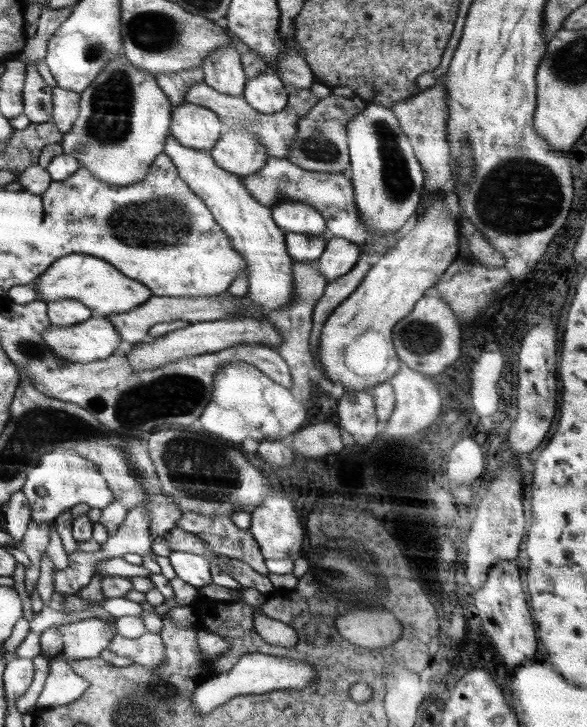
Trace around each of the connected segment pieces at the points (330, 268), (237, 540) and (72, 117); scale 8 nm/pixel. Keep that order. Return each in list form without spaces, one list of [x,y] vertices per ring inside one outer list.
[[[329,236],[327,244],[314,264],[327,282],[330,282],[352,269],[364,250],[356,243],[342,237]]]
[[[183,512],[176,527],[195,534],[218,554],[241,560],[260,574],[268,574],[260,545],[250,530],[236,526],[228,516],[204,516],[199,512]]]
[[[63,88],[53,89],[53,113],[51,120],[62,136],[73,128],[79,115],[80,93]]]

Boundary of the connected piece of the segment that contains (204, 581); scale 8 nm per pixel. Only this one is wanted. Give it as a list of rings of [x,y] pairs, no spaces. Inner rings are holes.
[[[174,552],[167,556],[175,573],[184,582],[201,588],[212,583],[210,563],[199,554]]]

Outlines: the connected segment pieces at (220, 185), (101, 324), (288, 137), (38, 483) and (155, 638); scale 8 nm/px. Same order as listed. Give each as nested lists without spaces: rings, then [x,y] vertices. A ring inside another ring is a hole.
[[[170,135],[168,140],[166,140],[166,144],[164,144],[163,154],[166,155],[166,157],[170,157],[170,161],[176,166],[178,174],[180,178],[184,180],[184,183],[198,198],[206,203],[216,222],[228,235],[232,246],[241,254],[240,256],[242,256],[242,260],[244,260],[247,270],[245,278],[248,282],[248,292],[246,296],[248,296],[252,302],[262,307],[267,313],[288,304],[288,302],[292,300],[292,266],[295,262],[288,256],[285,231],[276,226],[271,208],[260,204],[260,201],[257,201],[248,194],[248,190],[246,190],[244,184],[242,184],[242,176],[232,174],[216,165],[214,160],[212,160],[212,156],[210,156],[210,151],[186,148],[182,146],[182,144],[178,144]]]
[[[93,311],[92,316],[80,322],[67,327],[57,327],[50,325],[45,328],[41,334],[43,342],[56,356],[67,360],[68,362],[90,362],[98,359],[105,359],[110,356],[122,342],[115,326],[107,321],[104,315]]]
[[[204,81],[194,83],[188,88],[184,95],[184,100],[186,103],[199,104],[215,112],[225,129],[242,128],[242,130],[248,130],[266,148],[268,157],[278,158],[278,160],[284,160],[288,156],[290,146],[292,146],[292,142],[296,138],[296,132],[298,132],[298,123],[319,101],[311,91],[311,87],[303,89],[292,88],[291,93],[288,95],[286,108],[283,108],[280,112],[266,114],[254,110],[243,95],[232,96],[218,92]]]
[[[66,449],[44,453],[31,467],[21,491],[27,498],[31,520],[35,523],[51,523],[61,512],[81,502],[85,502],[90,509],[103,509],[114,500],[114,494],[95,462]]]
[[[146,630],[145,634],[136,639],[116,636],[110,639],[108,650],[118,656],[131,658],[133,664],[153,666],[156,668],[164,662],[164,643],[160,634],[152,634]]]

